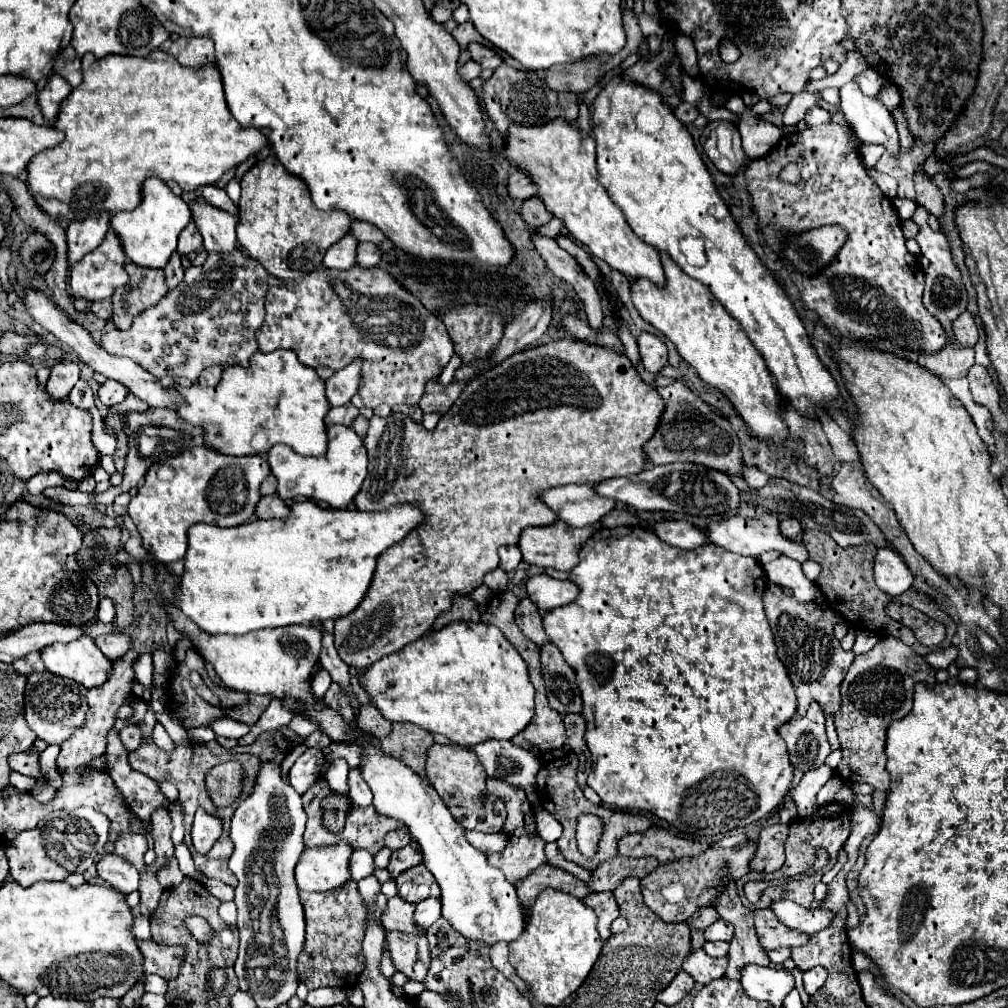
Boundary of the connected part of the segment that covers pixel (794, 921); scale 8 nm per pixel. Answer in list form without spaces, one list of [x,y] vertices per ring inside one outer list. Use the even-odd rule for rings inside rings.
[[[774,901],[772,911],[778,915],[778,919],[790,927],[790,929],[798,929],[804,931],[808,935],[814,935],[822,929],[826,929],[830,925],[830,921],[834,919],[834,913],[830,913],[828,909],[810,909],[810,907],[802,907],[794,901]]]

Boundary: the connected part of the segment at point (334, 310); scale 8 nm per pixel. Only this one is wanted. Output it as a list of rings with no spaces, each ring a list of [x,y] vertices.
[[[358,265],[348,271],[314,271],[302,281],[270,287],[266,295],[266,319],[258,331],[258,345],[264,353],[292,349],[304,365],[326,365],[334,371],[346,367],[352,359],[362,357],[364,367],[358,395],[370,409],[382,403],[416,405],[424,393],[426,381],[438,377],[454,355],[448,331],[434,313],[424,309],[424,305],[400,287],[400,283],[384,269],[364,269]]]

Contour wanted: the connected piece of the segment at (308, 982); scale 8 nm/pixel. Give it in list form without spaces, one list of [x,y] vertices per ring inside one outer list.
[[[350,880],[336,891],[330,893],[308,893],[302,891],[300,893],[302,905],[304,905],[304,913],[306,913],[306,941],[304,941],[304,949],[298,957],[298,975],[300,981],[308,987],[308,989],[318,989],[318,987],[354,987],[358,983],[358,977],[364,969],[364,961],[362,961],[362,937],[366,933],[366,905],[357,889],[357,882]]]

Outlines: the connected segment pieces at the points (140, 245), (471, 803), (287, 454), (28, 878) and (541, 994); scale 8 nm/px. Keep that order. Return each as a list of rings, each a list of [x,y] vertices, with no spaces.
[[[148,179],[144,181],[144,199],[134,211],[126,213],[114,213],[112,215],[112,229],[118,233],[124,253],[130,261],[142,267],[164,267],[170,259],[170,255],[176,251],[178,235],[180,231],[192,221],[190,207],[174,195],[166,183],[160,179]]]
[[[434,743],[428,753],[426,753],[426,777],[430,781],[430,785],[438,791],[438,795],[442,797],[444,805],[450,809],[450,813],[456,817],[456,821],[464,827],[464,829],[472,829],[472,831],[482,831],[482,833],[500,833],[506,821],[506,807],[504,801],[490,795],[486,789],[486,773],[482,773],[482,765],[478,761],[478,757],[474,755],[472,749],[466,747],[458,747],[458,745],[438,745]]]
[[[344,425],[328,427],[328,451],[322,457],[302,457],[286,445],[274,445],[268,453],[272,473],[278,477],[280,499],[316,499],[336,509],[346,509],[360,491],[368,473],[368,455],[362,439],[354,429]]]
[[[76,809],[76,811],[54,811],[46,815],[38,827],[32,831],[22,831],[8,847],[6,857],[10,863],[10,877],[22,887],[30,887],[38,881],[64,881],[70,873],[82,873],[92,865],[102,853],[104,845],[98,839],[108,843],[108,817],[94,809]]]
[[[548,887],[536,897],[534,905],[526,907],[526,929],[522,937],[508,943],[508,949],[512,967],[530,985],[534,999],[544,1005],[560,1005],[582,985],[602,945],[604,941],[598,937],[594,911],[580,899]]]

